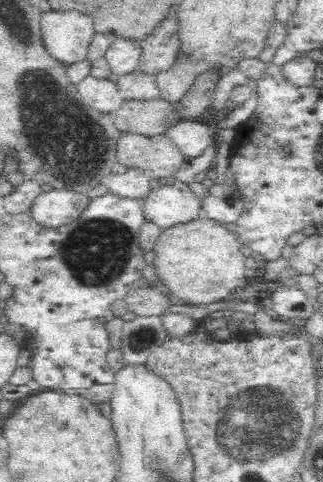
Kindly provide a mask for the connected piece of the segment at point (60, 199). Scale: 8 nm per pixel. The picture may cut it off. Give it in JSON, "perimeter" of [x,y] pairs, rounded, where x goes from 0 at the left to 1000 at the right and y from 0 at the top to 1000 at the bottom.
{"perimeter":[[[161,390],[105,415],[93,442],[121,465],[176,473],[238,456],[279,415],[279,407],[232,394]]]}

